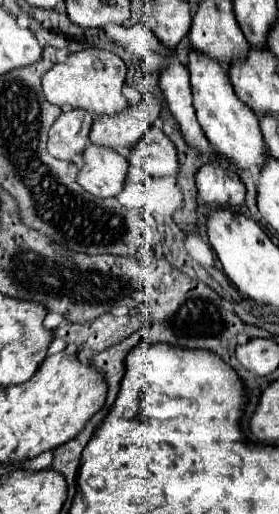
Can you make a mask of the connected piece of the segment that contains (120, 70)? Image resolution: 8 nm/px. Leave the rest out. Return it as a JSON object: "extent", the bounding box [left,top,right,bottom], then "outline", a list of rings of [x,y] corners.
{"extent":[42,48,128,116],"outline":[[[88,48],[68,56],[64,64],[56,64],[46,72],[42,80],[42,92],[46,100],[62,110],[80,108],[94,116],[114,116],[128,108],[128,100],[122,94],[122,86],[126,80],[126,64],[112,52]]]}

